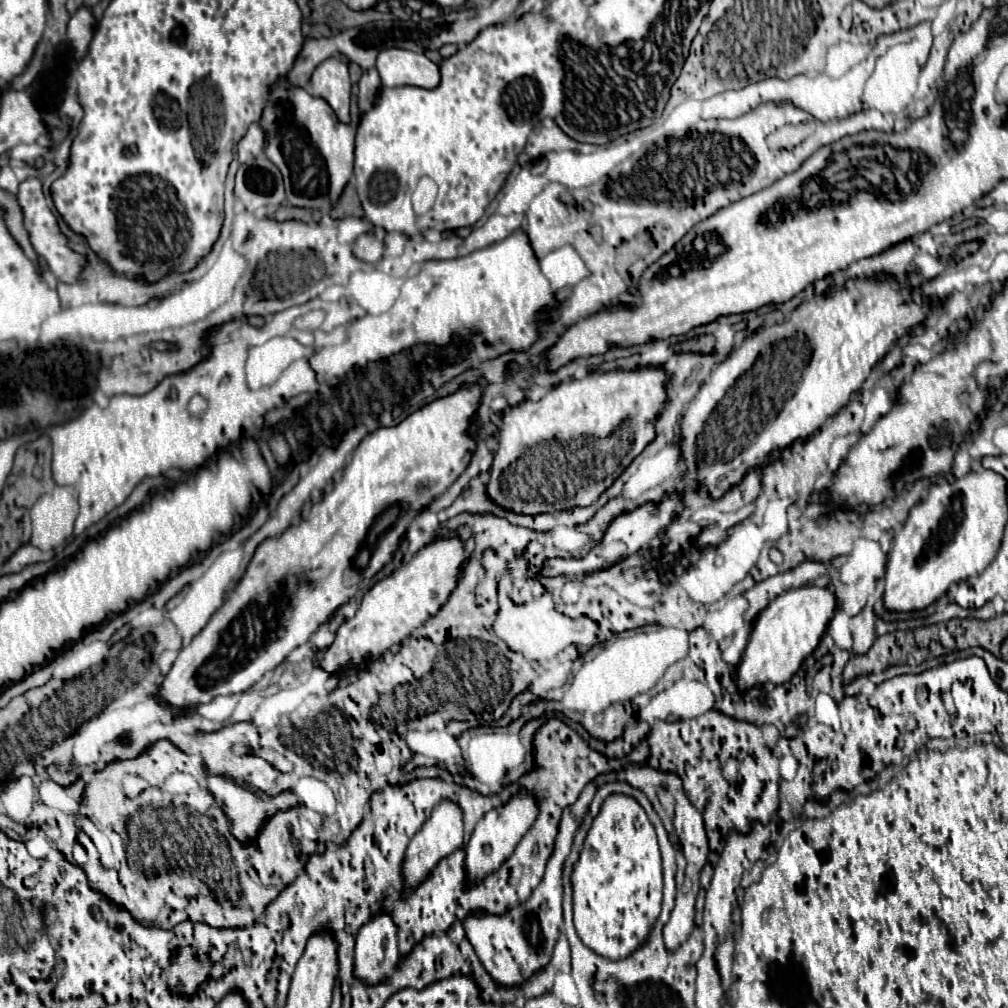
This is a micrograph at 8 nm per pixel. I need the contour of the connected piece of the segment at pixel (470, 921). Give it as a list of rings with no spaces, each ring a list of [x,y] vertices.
[[[574,812],[570,818],[562,814],[562,824],[558,826],[558,838],[554,842],[554,852],[546,864],[546,872],[542,882],[534,888],[532,896],[526,904],[518,908],[510,908],[506,914],[488,914],[488,912],[472,912],[464,920],[466,938],[474,946],[480,962],[488,970],[488,974],[500,986],[520,986],[526,978],[530,978],[538,968],[546,966],[552,956],[552,948],[556,944],[560,926],[562,926],[562,864],[570,852],[570,838],[580,824],[580,816],[584,812]]]

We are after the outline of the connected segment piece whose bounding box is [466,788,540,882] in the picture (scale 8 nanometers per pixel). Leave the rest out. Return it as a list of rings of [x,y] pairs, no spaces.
[[[520,788],[520,792],[514,794],[504,806],[486,812],[484,818],[476,824],[474,834],[466,846],[468,878],[476,882],[476,880],[482,880],[488,872],[494,872],[496,868],[500,868],[500,864],[514,852],[520,838],[532,828],[532,824],[538,818],[538,812],[540,812],[540,800],[526,788]]]

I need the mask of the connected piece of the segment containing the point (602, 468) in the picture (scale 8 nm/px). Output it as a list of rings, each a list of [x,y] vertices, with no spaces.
[[[658,366],[612,370],[602,374],[594,372],[582,380],[560,382],[548,396],[544,396],[538,402],[526,400],[524,404],[508,410],[502,416],[502,424],[498,430],[500,444],[490,468],[490,480],[488,480],[490,498],[496,504],[504,506],[506,510],[514,510],[518,514],[542,514],[542,512],[556,512],[574,506],[594,504],[598,496],[654,440],[656,436],[654,422],[668,400],[666,394],[668,380],[670,378],[666,370]]]

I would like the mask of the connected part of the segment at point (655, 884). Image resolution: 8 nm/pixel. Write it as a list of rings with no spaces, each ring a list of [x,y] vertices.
[[[610,794],[584,838],[584,848],[572,870],[574,926],[584,946],[596,954],[620,960],[648,936],[663,898],[663,871],[656,830],[644,808],[626,794]]]

